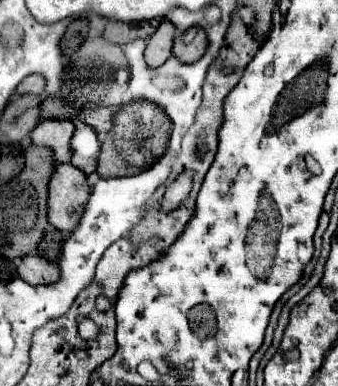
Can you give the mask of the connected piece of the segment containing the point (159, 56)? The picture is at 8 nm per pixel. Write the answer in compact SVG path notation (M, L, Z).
M162 21L156 33L148 39L144 51L148 67L158 67L172 55L172 37L174 37L174 25L170 21Z

